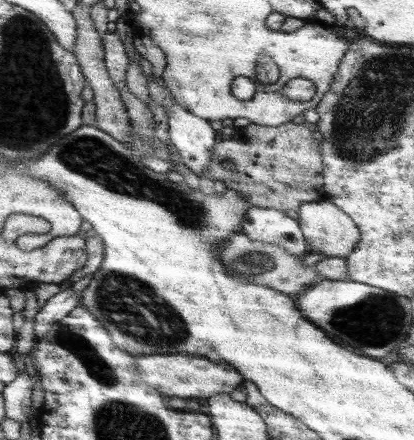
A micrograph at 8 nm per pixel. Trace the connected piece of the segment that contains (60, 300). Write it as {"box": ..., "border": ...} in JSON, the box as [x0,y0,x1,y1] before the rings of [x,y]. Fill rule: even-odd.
{"box":[34,289,81,340],"border":[[[63,289],[52,296],[36,314],[34,322],[34,335],[36,340],[45,334],[51,323],[61,322],[62,318],[80,304],[81,293],[73,289]]]}

